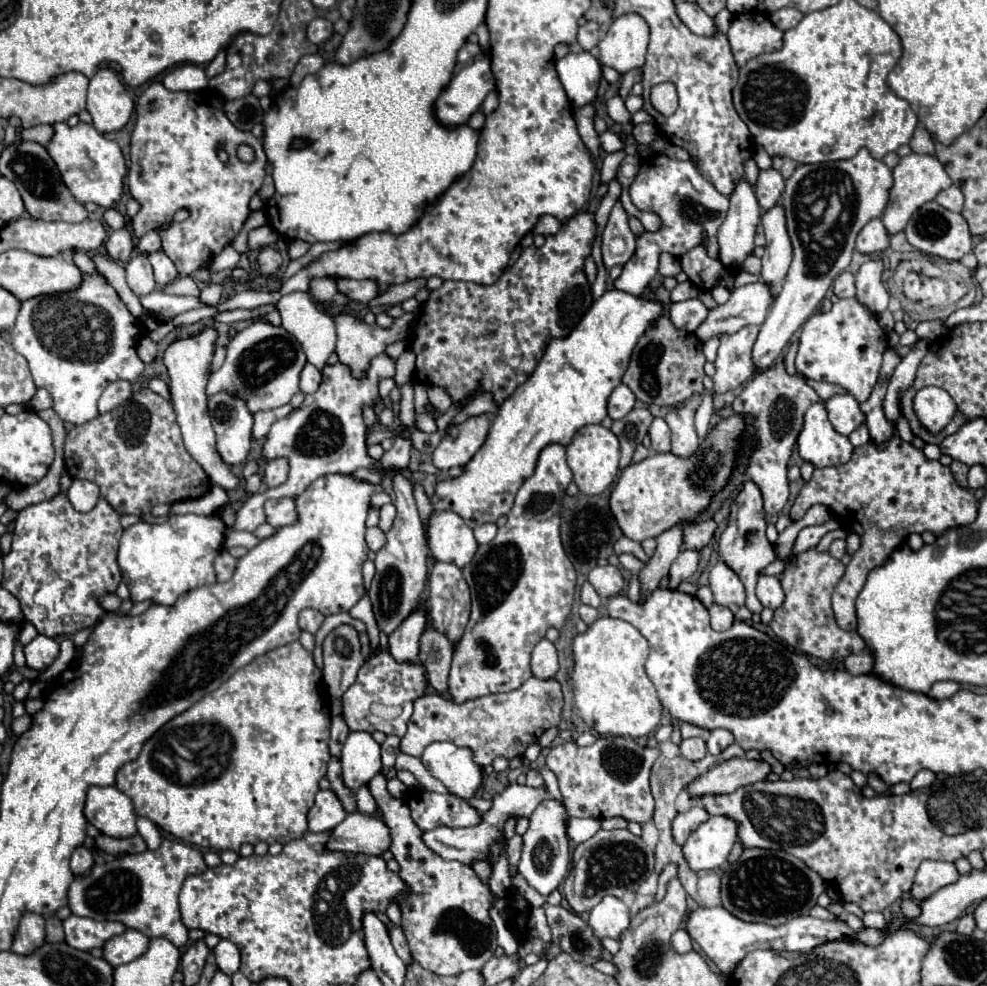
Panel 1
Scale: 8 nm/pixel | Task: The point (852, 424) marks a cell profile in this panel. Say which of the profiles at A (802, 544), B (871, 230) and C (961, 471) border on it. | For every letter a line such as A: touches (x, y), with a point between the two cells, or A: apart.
A: apart
B: apart
C: apart

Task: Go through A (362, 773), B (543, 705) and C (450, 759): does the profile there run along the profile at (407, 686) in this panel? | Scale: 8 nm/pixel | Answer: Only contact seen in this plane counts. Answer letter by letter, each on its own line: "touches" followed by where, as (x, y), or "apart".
A: touches (361, 730)
B: touches (412, 713)
C: apart

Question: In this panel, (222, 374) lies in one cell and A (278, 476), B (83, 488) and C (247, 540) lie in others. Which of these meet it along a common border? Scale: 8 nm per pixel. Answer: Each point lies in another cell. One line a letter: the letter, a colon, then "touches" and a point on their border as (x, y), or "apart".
A: apart
B: apart
C: apart

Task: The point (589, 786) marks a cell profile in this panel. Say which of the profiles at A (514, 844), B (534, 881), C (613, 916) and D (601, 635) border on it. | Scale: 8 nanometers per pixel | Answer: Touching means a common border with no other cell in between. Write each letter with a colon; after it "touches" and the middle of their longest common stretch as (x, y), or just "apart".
A: apart
B: touches (564, 807)
C: apart
D: touches (623, 736)

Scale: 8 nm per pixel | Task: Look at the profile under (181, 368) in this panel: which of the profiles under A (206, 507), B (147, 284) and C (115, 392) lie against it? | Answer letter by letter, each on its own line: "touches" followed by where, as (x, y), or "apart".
A: touches (219, 486)
B: apart
C: apart

